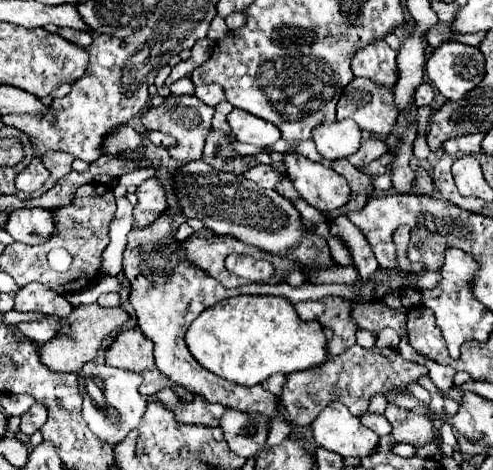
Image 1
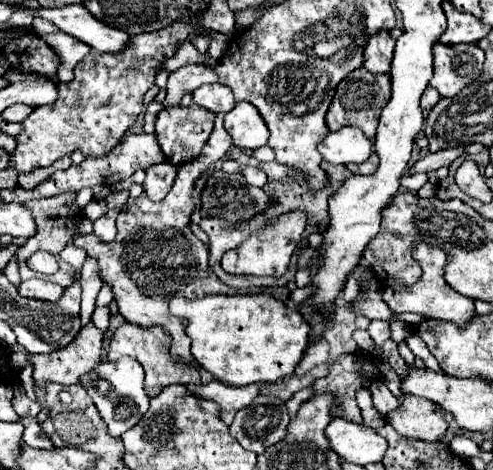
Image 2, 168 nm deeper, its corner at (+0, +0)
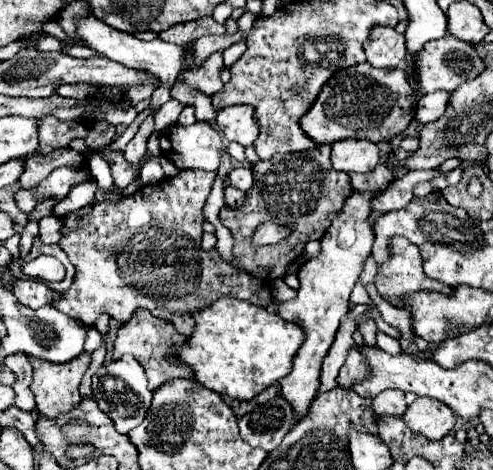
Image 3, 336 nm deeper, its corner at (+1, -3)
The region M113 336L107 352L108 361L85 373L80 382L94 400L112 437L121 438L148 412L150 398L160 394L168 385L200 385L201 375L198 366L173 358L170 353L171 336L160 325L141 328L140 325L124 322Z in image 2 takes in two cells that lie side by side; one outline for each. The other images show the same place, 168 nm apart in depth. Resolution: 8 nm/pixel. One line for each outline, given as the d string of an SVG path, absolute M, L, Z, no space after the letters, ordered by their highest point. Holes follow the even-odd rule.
M124 322L114 331L108 349L107 359L117 360L122 356L134 357L139 361L145 371L145 391L148 396L155 397L162 392L164 387L172 384L200 385L201 378L198 366L189 365L173 358L170 353L171 336L165 332L164 327L153 325L152 328L141 328L140 325L133 325Z
M122 356L117 360L101 362L95 369L80 377L80 382L94 400L112 437L121 438L148 412L151 397L145 391L145 371L134 357Z

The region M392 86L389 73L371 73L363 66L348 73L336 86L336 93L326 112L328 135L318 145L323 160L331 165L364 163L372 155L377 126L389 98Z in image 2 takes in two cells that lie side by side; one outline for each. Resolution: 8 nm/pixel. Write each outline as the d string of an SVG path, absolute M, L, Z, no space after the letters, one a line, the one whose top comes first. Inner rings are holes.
M363 66L348 73L343 81L336 86L336 93L326 112L326 125L329 132L339 131L340 128L351 126L361 129L365 137L375 140L377 126L389 98L391 98L392 86L389 73L371 73Z
M346 126L328 135L318 145L323 160L331 165L364 163L372 155L373 140L356 127Z

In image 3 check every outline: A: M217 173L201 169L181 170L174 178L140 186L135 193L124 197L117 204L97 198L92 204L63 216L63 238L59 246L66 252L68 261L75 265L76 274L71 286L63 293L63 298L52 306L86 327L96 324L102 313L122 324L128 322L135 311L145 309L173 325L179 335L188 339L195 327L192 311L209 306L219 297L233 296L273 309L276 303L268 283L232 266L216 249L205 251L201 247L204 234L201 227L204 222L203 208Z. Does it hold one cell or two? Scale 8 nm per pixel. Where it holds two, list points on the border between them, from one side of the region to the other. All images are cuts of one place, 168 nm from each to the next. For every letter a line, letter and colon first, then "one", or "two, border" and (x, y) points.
A: one

